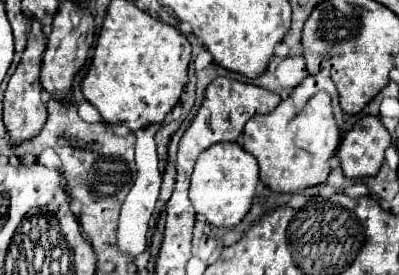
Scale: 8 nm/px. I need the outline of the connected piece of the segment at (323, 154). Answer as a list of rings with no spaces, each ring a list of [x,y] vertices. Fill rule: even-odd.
[[[318,93],[312,95],[308,103],[302,107],[302,111],[289,122],[274,115],[274,111],[266,115],[254,115],[252,121],[248,121],[242,131],[242,147],[258,159],[260,179],[272,191],[296,193],[304,187],[326,181],[332,169],[330,157],[336,152],[341,137],[340,128],[332,115],[328,93],[326,95]]]

